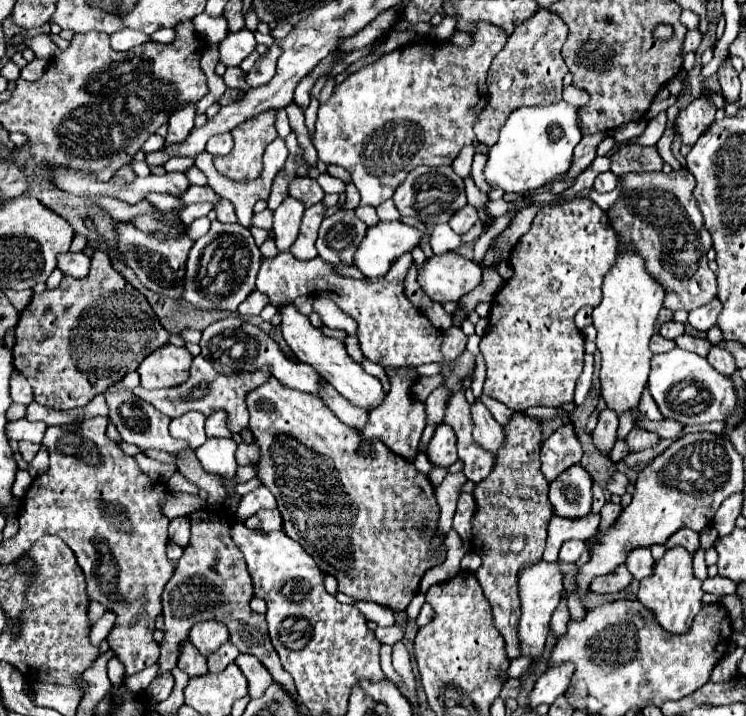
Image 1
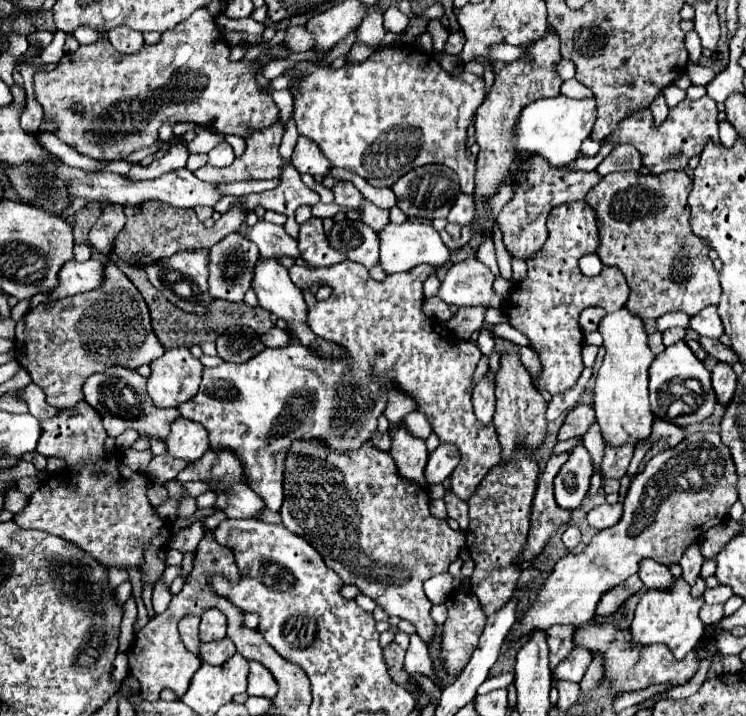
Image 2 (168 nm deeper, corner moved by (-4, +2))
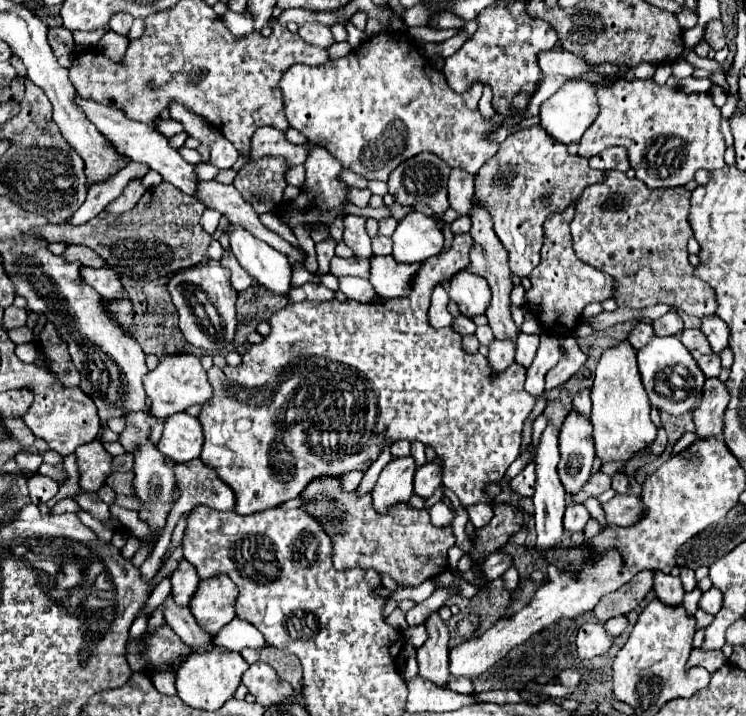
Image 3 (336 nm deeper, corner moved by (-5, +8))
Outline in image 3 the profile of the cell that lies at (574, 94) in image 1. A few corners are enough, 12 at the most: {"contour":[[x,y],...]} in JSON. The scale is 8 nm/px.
{"contour":[[654,80],[596,88],[580,156],[626,146],[650,188],[724,166],[720,108]]}

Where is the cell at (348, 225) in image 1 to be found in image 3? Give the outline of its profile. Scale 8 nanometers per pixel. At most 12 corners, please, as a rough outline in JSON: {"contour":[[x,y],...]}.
{"contour":[[372,238],[374,256],[390,254],[390,238]]}

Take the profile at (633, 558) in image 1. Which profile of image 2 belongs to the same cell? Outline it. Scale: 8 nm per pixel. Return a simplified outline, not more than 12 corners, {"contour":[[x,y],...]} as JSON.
{"contour":[[643,560],[639,578],[647,590],[671,590],[673,574],[667,566]]}

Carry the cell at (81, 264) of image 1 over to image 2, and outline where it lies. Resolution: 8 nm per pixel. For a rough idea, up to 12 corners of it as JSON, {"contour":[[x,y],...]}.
{"contour":[[67,262],[47,304],[95,290],[103,282],[103,262]]}

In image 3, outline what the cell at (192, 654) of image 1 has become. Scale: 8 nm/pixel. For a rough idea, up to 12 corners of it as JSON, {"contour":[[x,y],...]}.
{"contour":[[188,560],[172,572],[172,598],[190,608],[198,574]]}

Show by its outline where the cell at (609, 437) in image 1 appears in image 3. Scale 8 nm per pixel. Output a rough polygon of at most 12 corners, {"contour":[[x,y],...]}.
{"contour":[[624,472],[612,476],[616,494],[628,492],[628,478]]}

